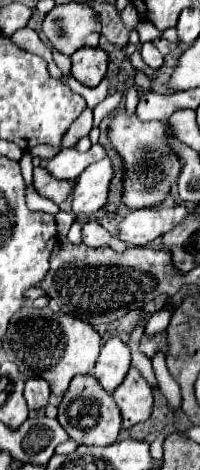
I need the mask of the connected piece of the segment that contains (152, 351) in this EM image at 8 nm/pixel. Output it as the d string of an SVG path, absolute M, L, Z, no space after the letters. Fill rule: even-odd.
M161 332L161 334L155 334L155 336L147 336L143 334L141 338L141 346L139 346L139 352L145 354L149 360L155 358L155 354L163 352L165 356L169 354L169 344L167 344L167 332Z

